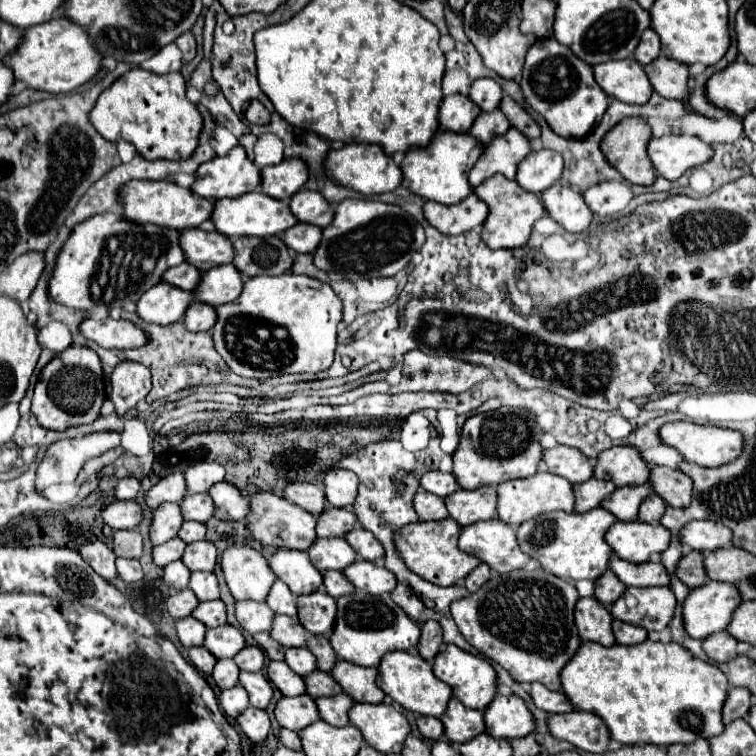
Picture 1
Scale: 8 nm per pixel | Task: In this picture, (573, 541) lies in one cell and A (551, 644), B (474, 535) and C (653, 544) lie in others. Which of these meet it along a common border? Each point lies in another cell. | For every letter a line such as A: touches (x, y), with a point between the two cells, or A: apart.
A: touches (555, 574)
B: touches (520, 546)
C: touches (606, 539)

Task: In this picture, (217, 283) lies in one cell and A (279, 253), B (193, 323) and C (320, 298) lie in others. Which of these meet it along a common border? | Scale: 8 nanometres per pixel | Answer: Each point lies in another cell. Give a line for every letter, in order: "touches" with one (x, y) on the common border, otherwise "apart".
A: touches (238, 271)
B: touches (205, 303)
C: touches (235, 298)

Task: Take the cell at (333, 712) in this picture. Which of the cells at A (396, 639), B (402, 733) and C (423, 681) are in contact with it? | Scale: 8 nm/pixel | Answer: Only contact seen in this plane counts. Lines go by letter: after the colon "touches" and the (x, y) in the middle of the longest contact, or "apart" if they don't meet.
A: apart
B: touches (348, 712)
C: apart

